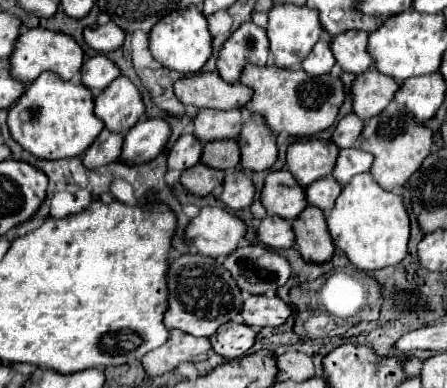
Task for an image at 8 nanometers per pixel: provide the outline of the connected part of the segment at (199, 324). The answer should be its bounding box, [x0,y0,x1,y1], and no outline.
[164,253,242,337]

